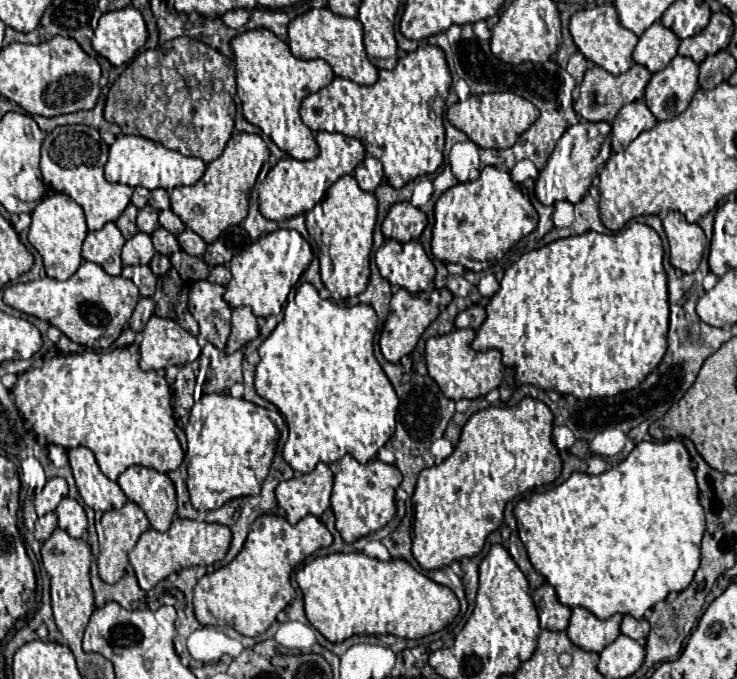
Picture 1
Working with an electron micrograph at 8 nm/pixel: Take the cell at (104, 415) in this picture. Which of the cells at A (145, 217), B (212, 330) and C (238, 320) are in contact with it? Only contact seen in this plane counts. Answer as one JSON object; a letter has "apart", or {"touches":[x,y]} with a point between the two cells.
{"A":"apart","B":"apart","C":"apart"}

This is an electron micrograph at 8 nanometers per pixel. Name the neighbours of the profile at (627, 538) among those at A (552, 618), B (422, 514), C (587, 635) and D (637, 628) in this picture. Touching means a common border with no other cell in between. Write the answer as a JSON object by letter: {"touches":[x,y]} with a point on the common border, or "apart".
{"A":{"touches":[557,595]},"B":{"touches":[531,491]},"C":{"touches":[595,614]},"D":{"touches":[633,616]}}

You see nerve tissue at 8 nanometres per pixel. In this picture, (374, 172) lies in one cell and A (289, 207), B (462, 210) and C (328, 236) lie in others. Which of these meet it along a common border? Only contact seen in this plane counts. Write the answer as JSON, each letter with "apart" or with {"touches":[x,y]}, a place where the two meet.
{"A":{"touches":[358,163]},"B":"apart","C":{"touches":[359,185]}}

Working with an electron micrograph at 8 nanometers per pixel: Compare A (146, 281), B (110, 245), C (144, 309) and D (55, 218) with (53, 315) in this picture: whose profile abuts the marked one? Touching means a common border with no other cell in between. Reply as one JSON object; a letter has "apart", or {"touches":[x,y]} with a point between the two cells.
{"A":{"touches":[136,287]},"B":{"touches":[101,267]},"C":{"touches":[133,310]},"D":{"touches":[68,277]}}

